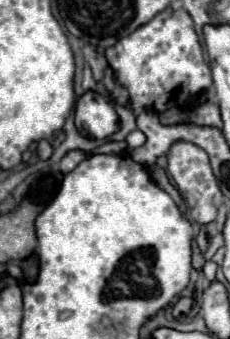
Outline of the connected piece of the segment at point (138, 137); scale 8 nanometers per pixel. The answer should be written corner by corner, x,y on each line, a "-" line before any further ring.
135,129
135,131
131,131
125,137
125,143
127,143
127,149
125,151
133,151
133,149
137,149
137,147
141,147
145,143
145,135
139,129

